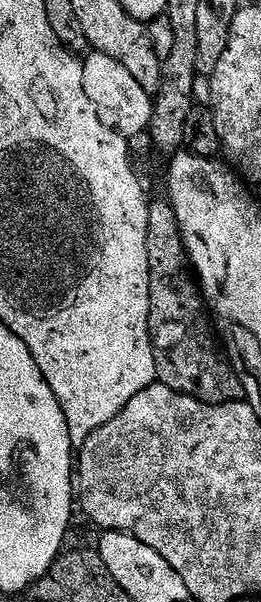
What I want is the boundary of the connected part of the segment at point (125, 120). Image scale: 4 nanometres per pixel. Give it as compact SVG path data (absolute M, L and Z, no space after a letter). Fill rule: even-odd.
M90 52L81 62L83 67L83 88L87 91L87 99L91 99L91 107L99 115L99 119L108 128L122 133L126 139L134 139L146 132L151 123L154 98L143 87L119 59L111 59L111 55Z

